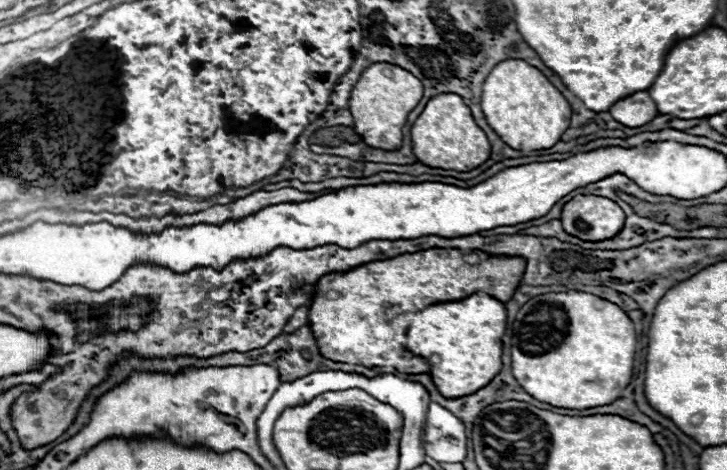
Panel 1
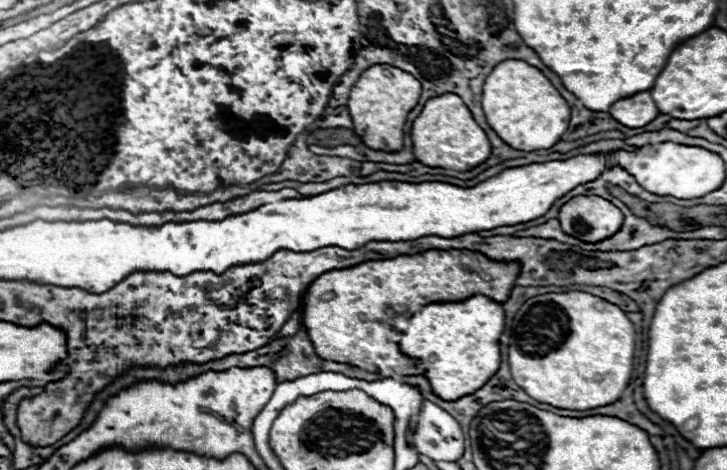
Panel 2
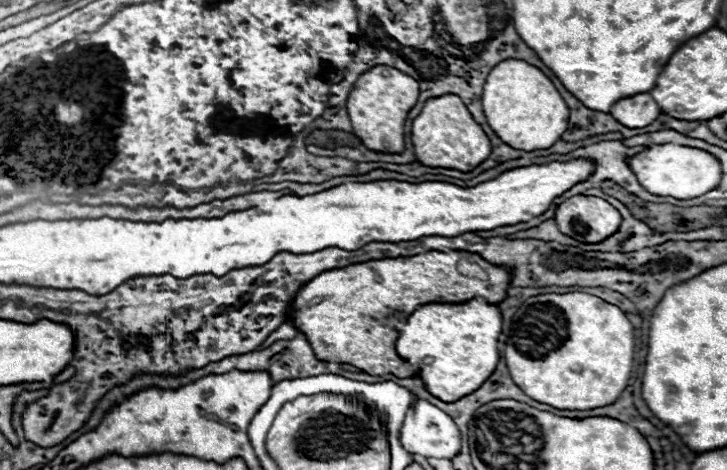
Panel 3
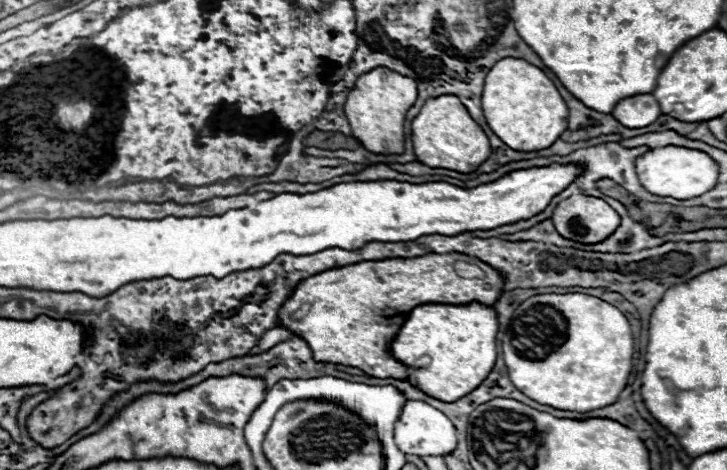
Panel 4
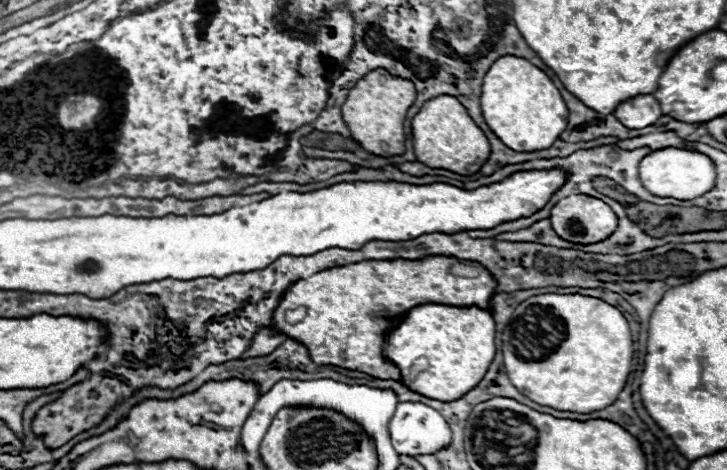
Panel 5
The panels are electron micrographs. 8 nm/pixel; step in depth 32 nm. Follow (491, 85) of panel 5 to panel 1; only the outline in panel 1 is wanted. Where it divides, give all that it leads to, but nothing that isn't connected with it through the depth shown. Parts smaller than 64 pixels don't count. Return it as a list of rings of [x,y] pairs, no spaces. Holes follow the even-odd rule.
[[[520,60],[500,62],[482,86],[482,112],[490,128],[514,150],[552,148],[568,130],[572,108],[562,92],[534,66]]]

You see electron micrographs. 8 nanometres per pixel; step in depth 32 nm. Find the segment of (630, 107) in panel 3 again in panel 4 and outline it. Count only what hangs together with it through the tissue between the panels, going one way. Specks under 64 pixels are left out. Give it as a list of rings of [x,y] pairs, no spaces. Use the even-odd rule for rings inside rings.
[[[638,94],[632,98],[620,100],[616,104],[616,110],[612,110],[612,116],[628,128],[644,128],[652,124],[660,114],[662,114],[660,106],[650,94],[642,94],[642,96]]]

